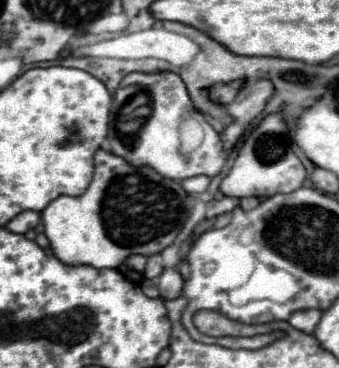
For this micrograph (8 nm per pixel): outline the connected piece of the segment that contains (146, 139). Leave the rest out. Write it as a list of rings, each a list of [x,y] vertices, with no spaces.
[[[127,74],[111,108],[109,142],[115,156],[135,166],[149,166],[169,180],[185,180],[191,176],[215,176],[223,170],[227,154],[215,128],[193,108],[185,84],[177,74]]]

